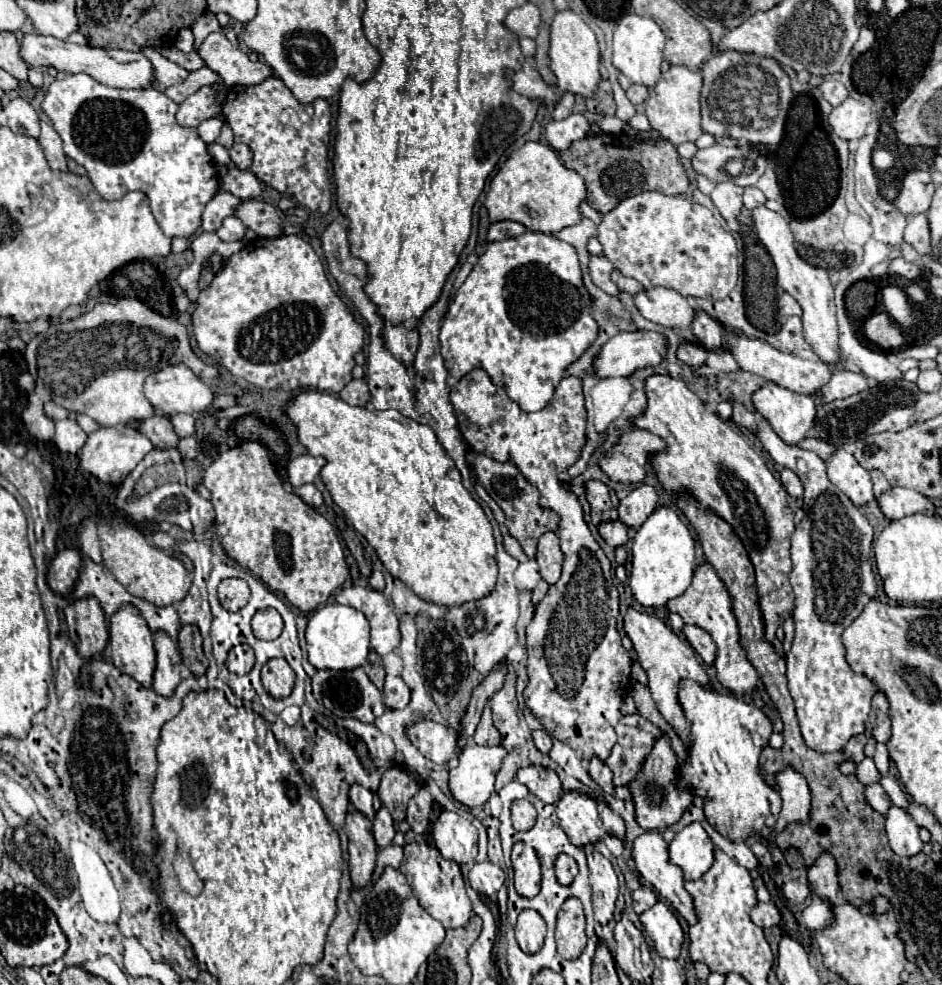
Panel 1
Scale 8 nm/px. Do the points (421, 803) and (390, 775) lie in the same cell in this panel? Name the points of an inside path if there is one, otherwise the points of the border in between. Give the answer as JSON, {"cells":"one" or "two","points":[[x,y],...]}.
{"cells":"two","points":[[406,819],[406,812],[409,801],[419,792],[420,786],[422,784]]}

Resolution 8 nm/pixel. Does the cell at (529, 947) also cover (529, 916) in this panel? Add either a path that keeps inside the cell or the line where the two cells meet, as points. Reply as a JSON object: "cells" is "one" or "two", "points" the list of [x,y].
{"cells":"one","points":[[531,932]]}

